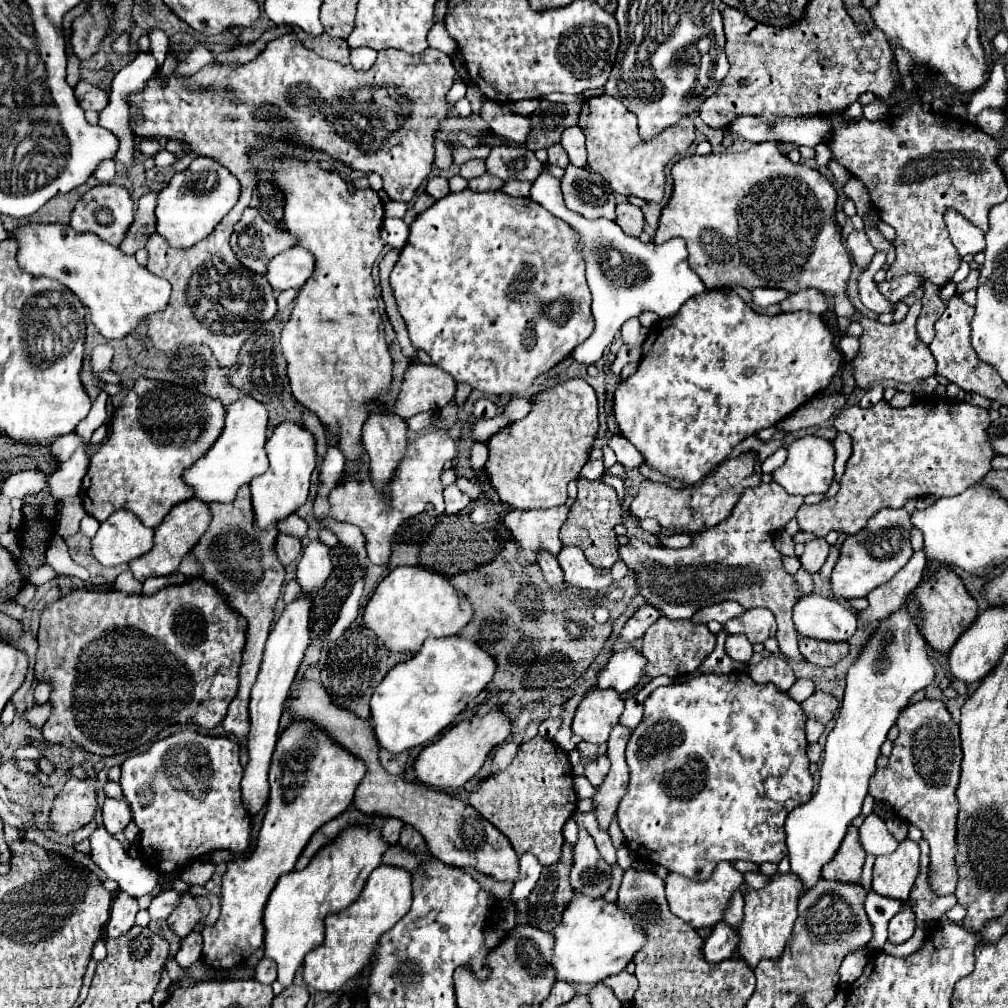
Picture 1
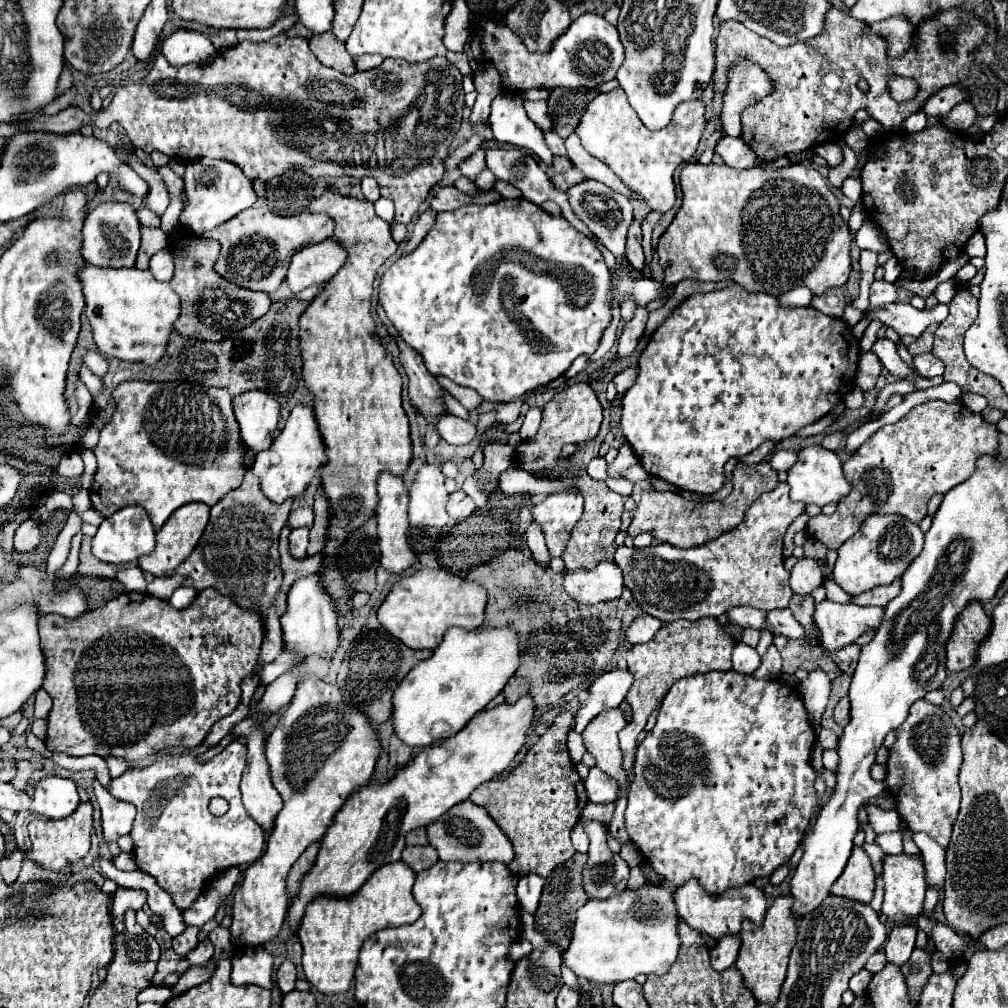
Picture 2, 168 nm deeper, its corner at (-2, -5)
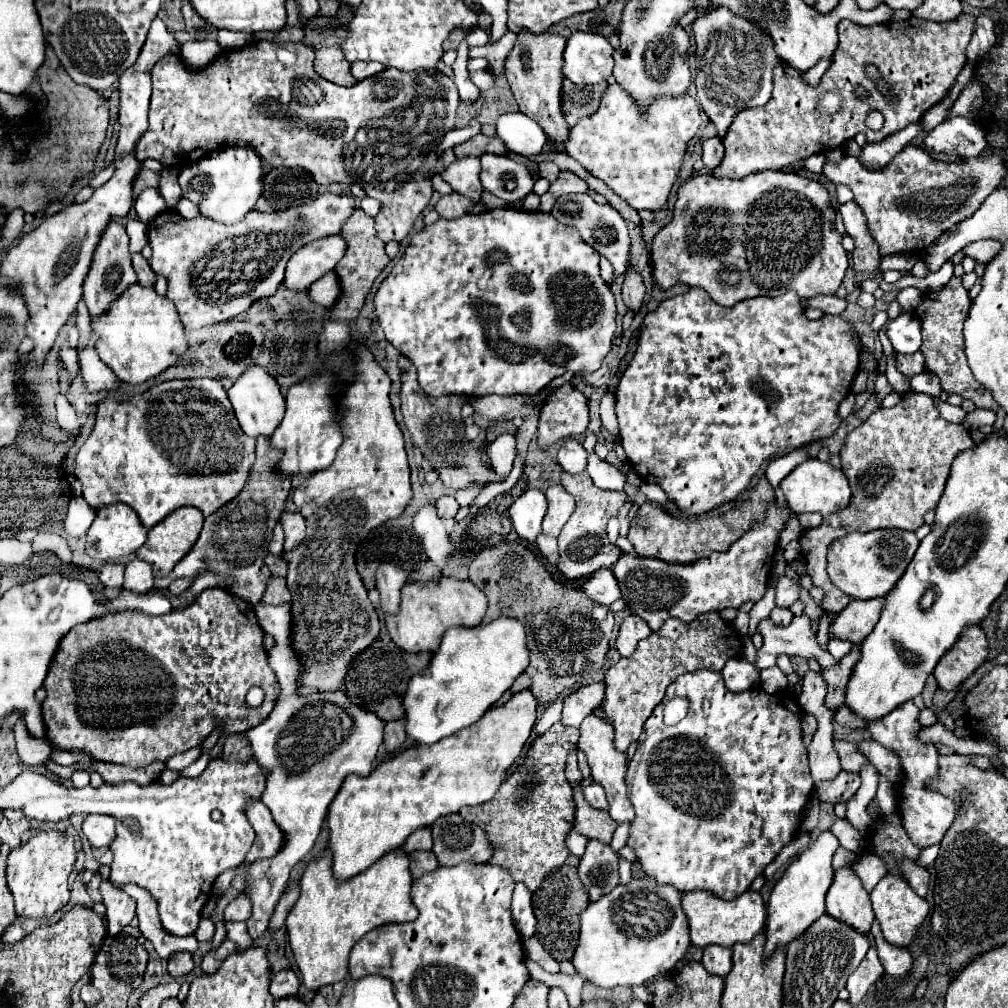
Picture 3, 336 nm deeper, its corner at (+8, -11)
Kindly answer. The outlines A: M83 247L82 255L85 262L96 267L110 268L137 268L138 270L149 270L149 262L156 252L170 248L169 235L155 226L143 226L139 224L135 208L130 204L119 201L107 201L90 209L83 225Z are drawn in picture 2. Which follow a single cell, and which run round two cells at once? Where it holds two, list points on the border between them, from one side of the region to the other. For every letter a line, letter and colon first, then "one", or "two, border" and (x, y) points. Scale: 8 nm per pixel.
A: two, border (141, 227), (140, 245), (136, 254), (135, 266)

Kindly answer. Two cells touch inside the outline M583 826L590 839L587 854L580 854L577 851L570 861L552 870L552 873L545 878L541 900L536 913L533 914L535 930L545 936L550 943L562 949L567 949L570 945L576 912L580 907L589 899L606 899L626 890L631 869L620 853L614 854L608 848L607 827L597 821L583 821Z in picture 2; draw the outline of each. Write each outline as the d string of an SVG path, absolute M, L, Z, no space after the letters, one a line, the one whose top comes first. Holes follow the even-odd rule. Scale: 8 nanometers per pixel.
M583 821L590 839L587 862L583 869L583 888L589 899L606 899L626 890L628 864L608 848L607 827L597 821Z
M576 852L570 861L558 865L552 873L545 878L545 883L536 913L533 914L535 920L535 930L542 934L553 945L567 949L570 945L575 926L576 912L589 900L589 896L583 888L583 869L587 862L588 853L580 854Z

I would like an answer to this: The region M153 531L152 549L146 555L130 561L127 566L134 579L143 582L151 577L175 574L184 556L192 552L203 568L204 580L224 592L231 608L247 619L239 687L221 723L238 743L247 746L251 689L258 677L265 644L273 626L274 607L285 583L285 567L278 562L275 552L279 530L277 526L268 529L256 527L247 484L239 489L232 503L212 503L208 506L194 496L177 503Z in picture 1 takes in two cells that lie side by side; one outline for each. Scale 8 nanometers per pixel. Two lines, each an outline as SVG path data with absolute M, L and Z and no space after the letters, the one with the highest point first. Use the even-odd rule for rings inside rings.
M249 484L243 485L232 503L212 503L212 522L191 552L203 568L203 578L226 595L228 604L247 619L246 643L239 669L239 687L236 697L230 703L223 729L233 734L238 743L247 746L250 729L249 704L251 689L258 677L266 641L274 622L277 599L285 583L284 569L275 552L277 526L268 529L257 528L251 504Z
M186 499L174 505L170 512L165 515L162 523L153 529L153 546L146 555L129 562L127 568L137 581L147 581L151 577L168 576L175 574L184 556L191 552L191 549L198 544L201 537L208 530L212 522L212 512L210 507L200 499Z

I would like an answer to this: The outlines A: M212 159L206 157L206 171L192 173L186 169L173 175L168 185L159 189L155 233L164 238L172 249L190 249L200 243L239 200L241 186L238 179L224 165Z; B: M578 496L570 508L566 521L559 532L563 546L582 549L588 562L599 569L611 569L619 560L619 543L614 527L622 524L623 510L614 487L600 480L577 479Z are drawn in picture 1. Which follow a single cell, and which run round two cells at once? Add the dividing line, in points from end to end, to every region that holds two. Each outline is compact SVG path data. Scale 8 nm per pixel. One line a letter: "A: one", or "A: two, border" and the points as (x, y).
A: one
B: one

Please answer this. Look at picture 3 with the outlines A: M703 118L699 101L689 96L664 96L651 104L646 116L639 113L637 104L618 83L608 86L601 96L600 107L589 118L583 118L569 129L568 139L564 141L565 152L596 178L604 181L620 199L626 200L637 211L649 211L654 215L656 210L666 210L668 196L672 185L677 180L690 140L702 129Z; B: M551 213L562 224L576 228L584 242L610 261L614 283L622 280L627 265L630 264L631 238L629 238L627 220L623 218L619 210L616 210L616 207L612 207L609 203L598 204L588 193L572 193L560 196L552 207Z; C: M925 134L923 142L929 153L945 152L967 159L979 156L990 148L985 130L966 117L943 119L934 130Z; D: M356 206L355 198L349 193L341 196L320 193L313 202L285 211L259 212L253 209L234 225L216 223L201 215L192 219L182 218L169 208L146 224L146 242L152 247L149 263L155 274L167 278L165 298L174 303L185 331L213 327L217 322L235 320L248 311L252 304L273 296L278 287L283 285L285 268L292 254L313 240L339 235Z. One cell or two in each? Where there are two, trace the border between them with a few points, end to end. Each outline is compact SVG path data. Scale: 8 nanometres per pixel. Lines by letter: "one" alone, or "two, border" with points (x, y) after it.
A: one
B: one
C: one
D: one

